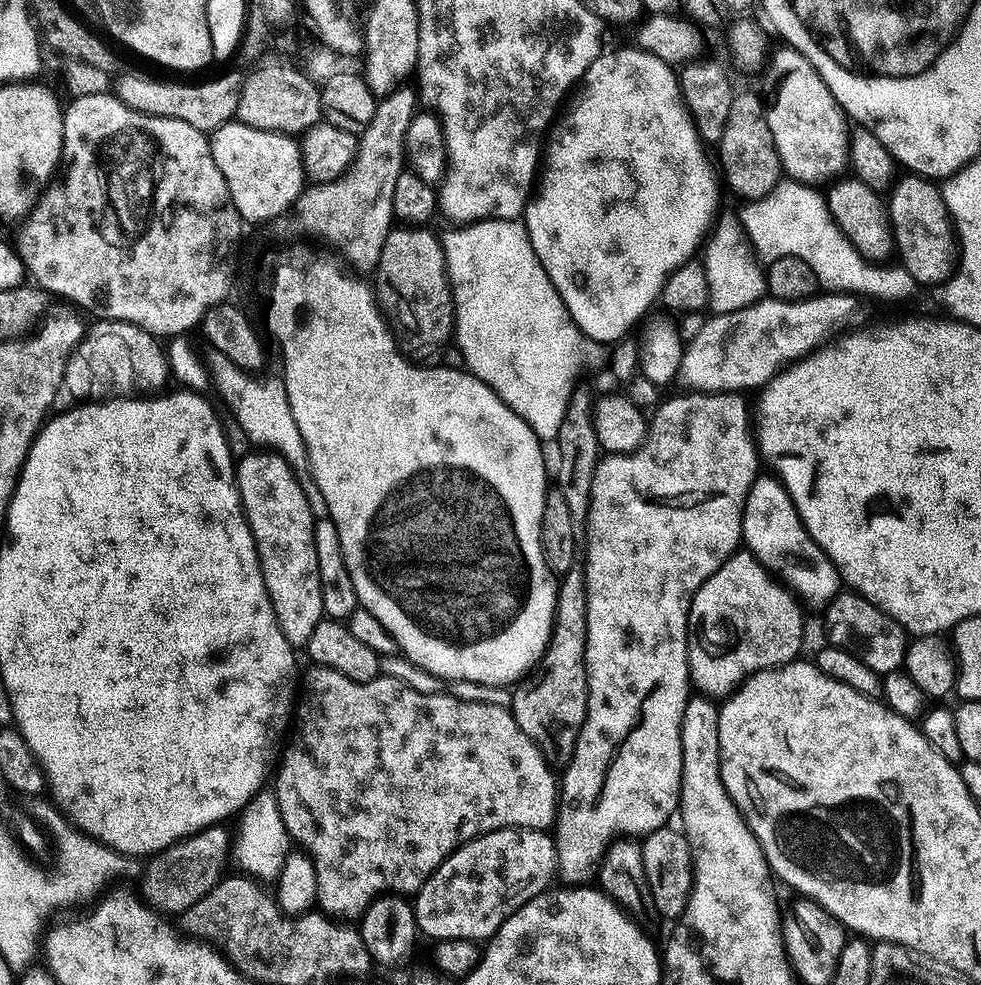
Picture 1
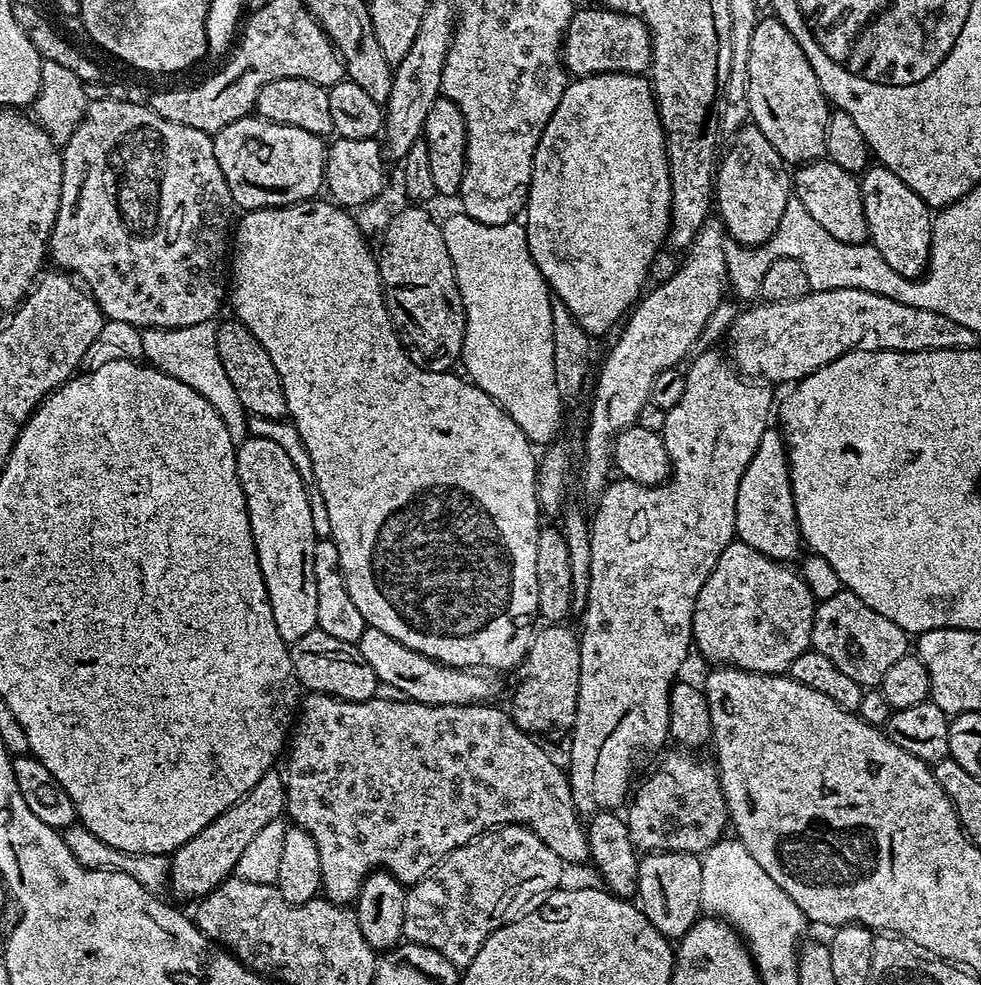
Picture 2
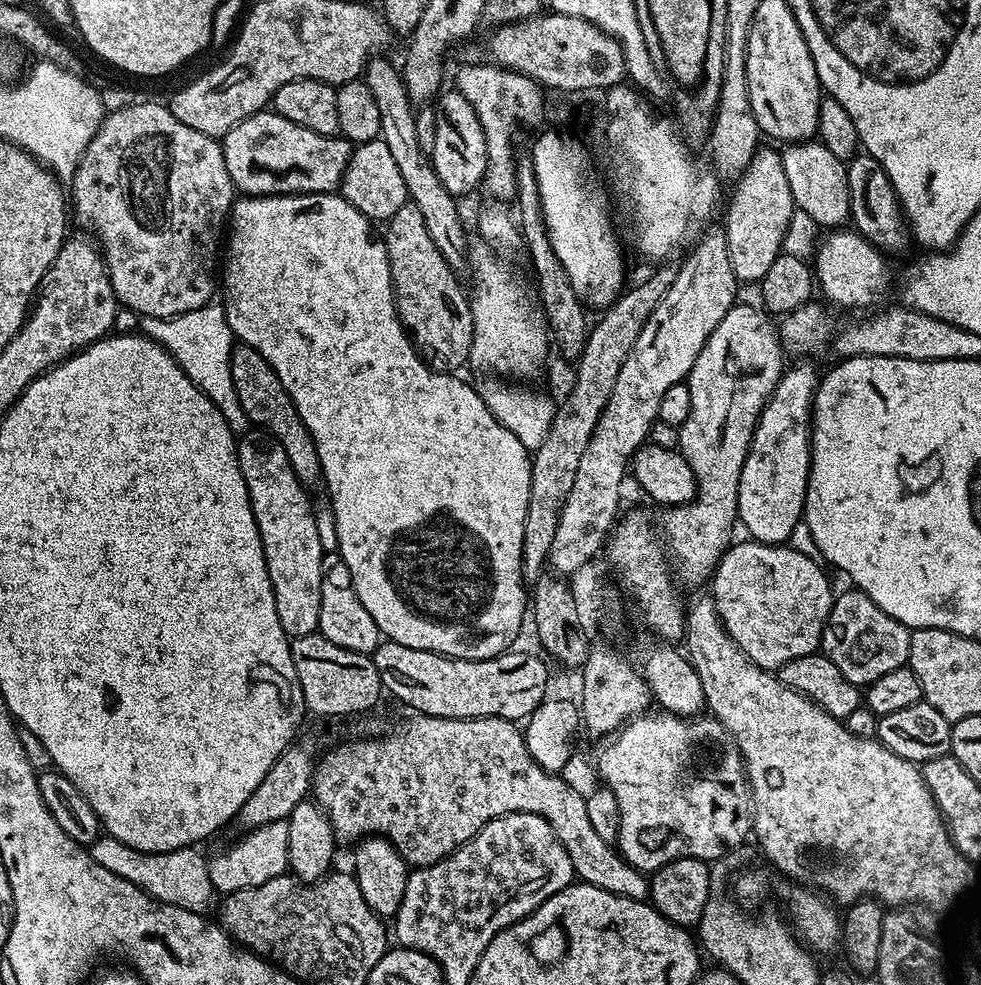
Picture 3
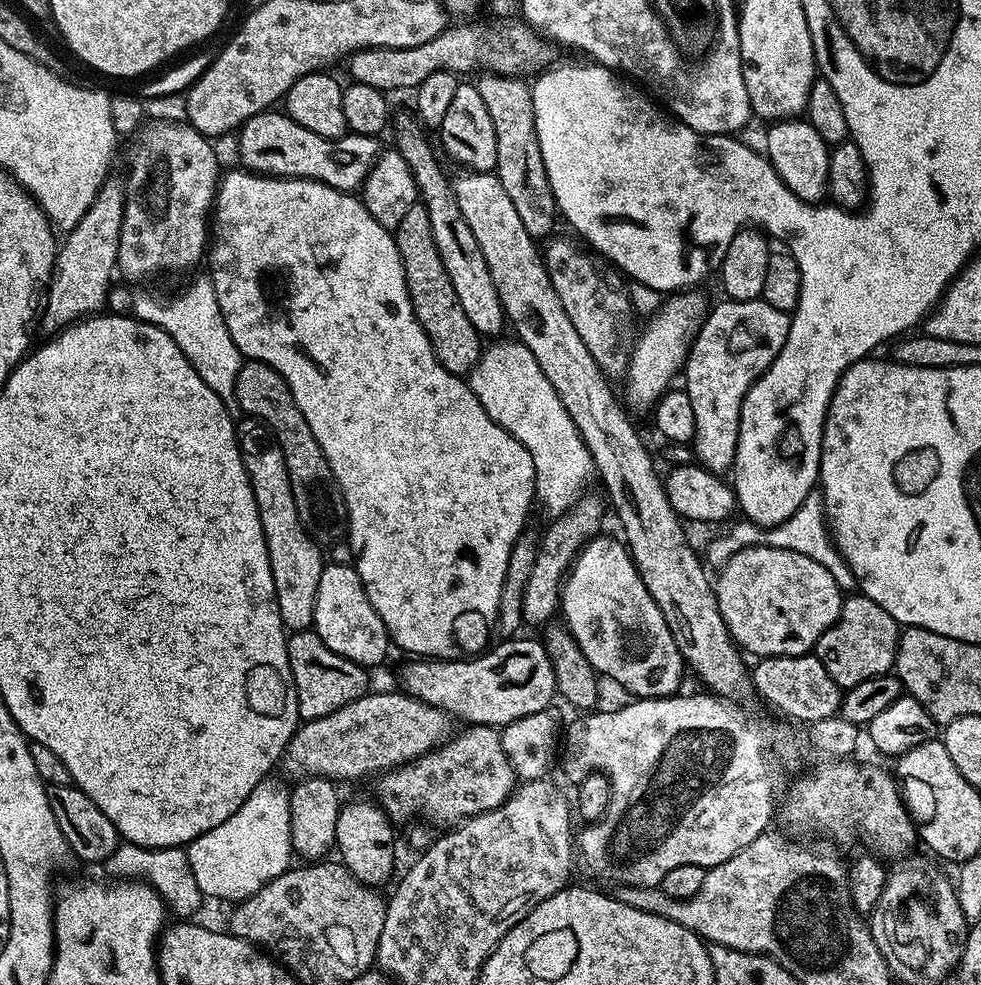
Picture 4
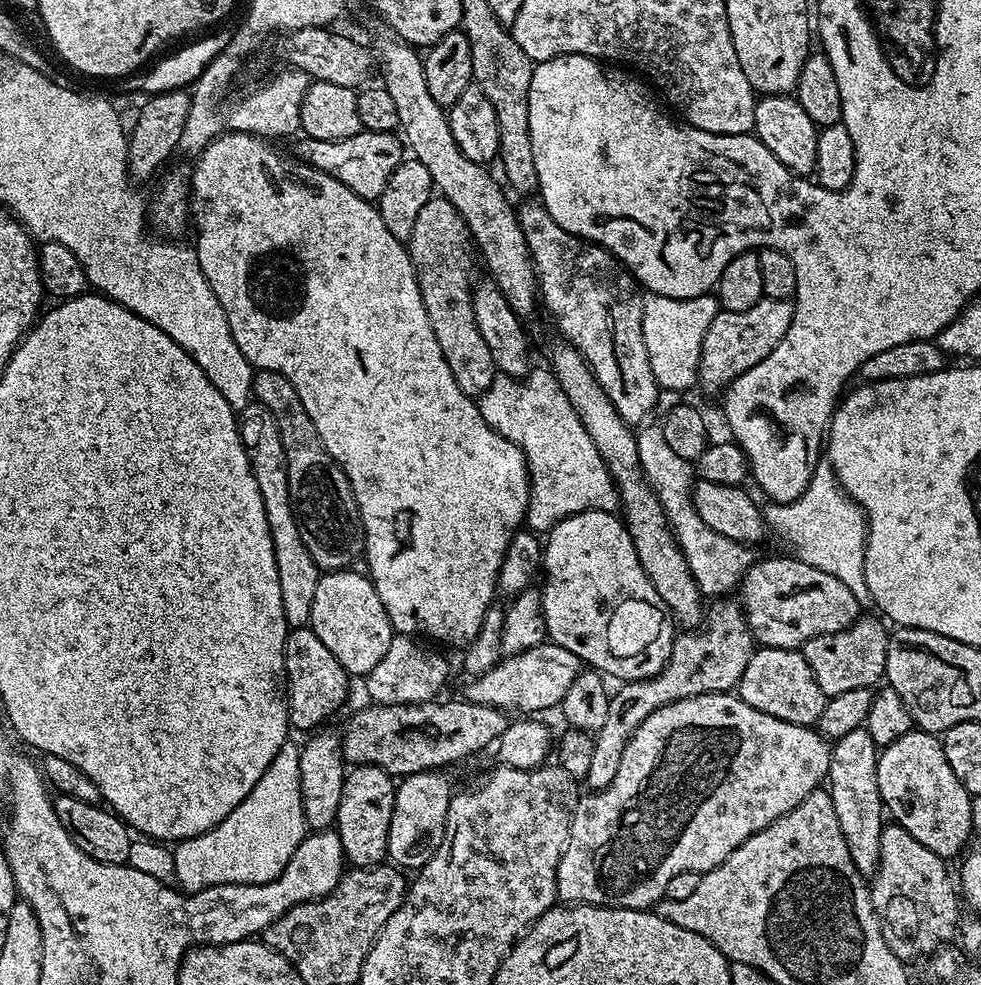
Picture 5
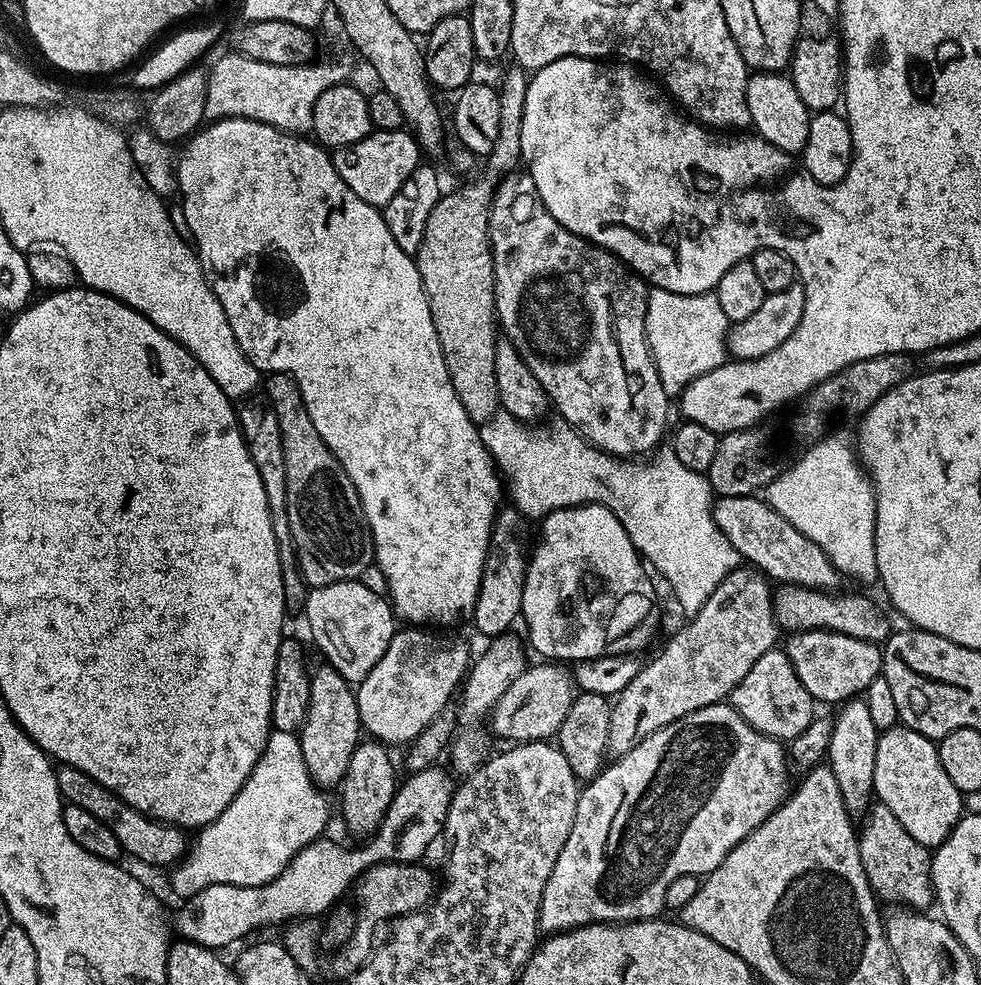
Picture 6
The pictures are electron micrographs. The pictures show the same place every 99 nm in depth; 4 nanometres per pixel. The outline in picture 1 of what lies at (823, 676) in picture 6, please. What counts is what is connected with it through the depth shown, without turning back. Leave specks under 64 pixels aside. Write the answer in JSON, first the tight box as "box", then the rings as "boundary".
{"box":[824,590,910,674],"boundary":[[[841,590],[833,600],[829,600],[824,612],[824,628],[828,631],[827,643],[833,648],[841,648],[854,656],[862,664],[877,674],[899,669],[904,662],[910,643],[909,633],[894,618],[890,618],[878,606],[860,595],[859,592]]]}

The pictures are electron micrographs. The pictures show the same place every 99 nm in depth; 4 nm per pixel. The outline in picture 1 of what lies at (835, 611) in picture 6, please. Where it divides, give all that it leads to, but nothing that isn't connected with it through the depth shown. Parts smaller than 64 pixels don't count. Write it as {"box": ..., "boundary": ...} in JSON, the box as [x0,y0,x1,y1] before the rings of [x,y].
{"box":[688,550,804,698],"boundary":[[[737,550],[694,594],[688,611],[688,671],[693,685],[709,698],[724,698],[755,672],[793,663],[804,644],[801,601],[751,552]]]}

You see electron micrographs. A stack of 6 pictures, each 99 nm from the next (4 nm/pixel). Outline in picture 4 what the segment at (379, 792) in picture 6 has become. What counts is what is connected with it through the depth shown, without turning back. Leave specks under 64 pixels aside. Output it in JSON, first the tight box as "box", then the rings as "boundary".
{"box":[335,799,396,886],"boundary":[[[375,799],[372,800],[352,800],[343,805],[338,814],[338,826],[336,827],[335,851],[340,851],[339,863],[346,865],[350,874],[358,878],[362,883],[369,886],[381,886],[388,879],[393,879],[392,871],[396,868],[396,832],[394,821],[388,817],[388,813],[380,807]]]}

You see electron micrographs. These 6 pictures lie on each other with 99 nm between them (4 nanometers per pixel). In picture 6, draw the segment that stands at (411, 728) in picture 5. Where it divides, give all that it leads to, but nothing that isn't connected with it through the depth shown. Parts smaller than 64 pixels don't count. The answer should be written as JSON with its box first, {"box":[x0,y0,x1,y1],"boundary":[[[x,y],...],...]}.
{"box":[490,662,578,744],"boundary":[[[536,662],[533,666],[525,667],[524,672],[518,678],[514,678],[514,682],[510,686],[510,690],[506,690],[506,694],[502,694],[502,698],[498,698],[498,702],[492,708],[490,717],[490,732],[493,737],[501,736],[502,739],[508,740],[504,742],[515,742],[516,744],[527,744],[533,740],[551,741],[553,737],[559,733],[562,722],[566,722],[566,714],[570,714],[570,706],[578,695],[576,682],[571,671],[568,672],[567,667],[561,666],[556,662]]]}

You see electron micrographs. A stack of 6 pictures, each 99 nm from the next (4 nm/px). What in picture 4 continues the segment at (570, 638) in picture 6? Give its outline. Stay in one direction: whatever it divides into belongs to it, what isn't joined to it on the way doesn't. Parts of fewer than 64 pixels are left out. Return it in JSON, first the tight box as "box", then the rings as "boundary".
{"box":[558,535,686,698],"boundary":[[[604,535],[593,536],[572,561],[560,590],[558,612],[561,617],[564,615],[562,623],[601,677],[609,676],[614,683],[633,692],[631,695],[636,698],[675,696],[681,691],[680,679],[686,673],[686,665],[674,642],[674,634],[670,634],[666,618],[662,610],[658,610],[658,602],[650,598],[650,590],[646,590],[623,539]]]}

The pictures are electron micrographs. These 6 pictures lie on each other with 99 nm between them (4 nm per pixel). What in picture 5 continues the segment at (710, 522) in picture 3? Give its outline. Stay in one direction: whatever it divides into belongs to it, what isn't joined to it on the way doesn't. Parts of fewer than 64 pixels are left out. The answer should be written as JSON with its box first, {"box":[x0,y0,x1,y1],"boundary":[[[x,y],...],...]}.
{"box":[699,298,792,393],"boundary":[[[767,298],[758,301],[750,310],[738,310],[737,312],[717,311],[714,322],[710,322],[710,330],[706,330],[706,338],[702,342],[702,354],[700,355],[699,387],[704,387],[708,392],[719,393],[728,387],[734,378],[738,378],[750,366],[758,366],[778,342],[790,330],[792,321],[792,300],[769,300]]]}

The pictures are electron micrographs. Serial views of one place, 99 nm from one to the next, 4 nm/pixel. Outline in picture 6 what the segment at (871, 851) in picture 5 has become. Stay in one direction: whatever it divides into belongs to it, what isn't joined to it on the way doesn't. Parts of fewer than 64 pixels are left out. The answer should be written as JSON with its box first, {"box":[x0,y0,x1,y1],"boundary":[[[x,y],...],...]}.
{"box":[826,699,880,815],"boundary":[[[863,699],[845,701],[833,717],[830,746],[826,757],[829,768],[834,772],[838,788],[842,791],[843,804],[849,815],[863,815],[871,805],[873,793],[874,761],[877,754],[877,738],[880,729],[874,726],[870,710]]]}

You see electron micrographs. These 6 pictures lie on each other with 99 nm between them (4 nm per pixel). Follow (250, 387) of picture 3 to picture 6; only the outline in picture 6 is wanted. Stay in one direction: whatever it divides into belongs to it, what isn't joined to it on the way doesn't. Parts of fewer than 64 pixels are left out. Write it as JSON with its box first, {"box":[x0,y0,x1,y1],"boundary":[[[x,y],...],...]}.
{"box":[262,372,374,589],"boundary":[[[274,372],[263,381],[262,388],[263,391],[268,391],[266,393],[266,399],[271,404],[274,414],[278,414],[278,430],[282,430],[282,454],[286,458],[286,514],[290,522],[292,544],[296,548],[296,563],[300,565],[300,573],[305,584],[308,585],[309,589],[314,589],[321,588],[322,586],[330,586],[334,582],[359,580],[360,575],[374,563],[372,531],[368,525],[368,519],[364,516],[364,508],[360,505],[359,494],[354,490],[354,486],[350,482],[346,470],[342,470],[338,458],[334,458],[334,454],[326,446],[326,442],[322,442],[322,434],[318,434],[318,430],[314,430],[314,422],[310,422],[310,414],[306,414],[306,402],[302,402],[302,390],[298,390],[294,378],[288,375],[287,372]]]}

